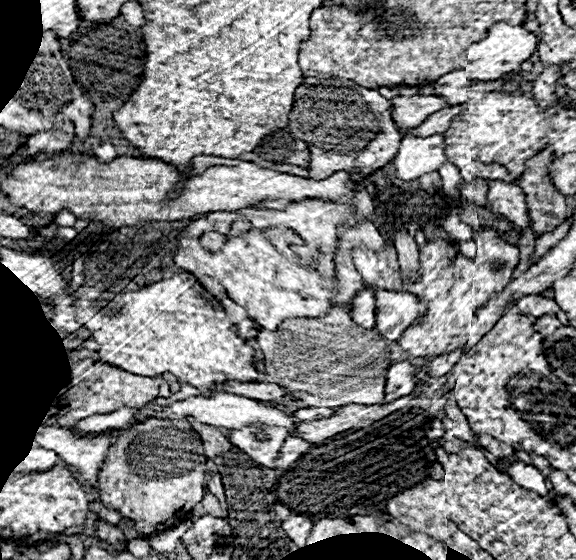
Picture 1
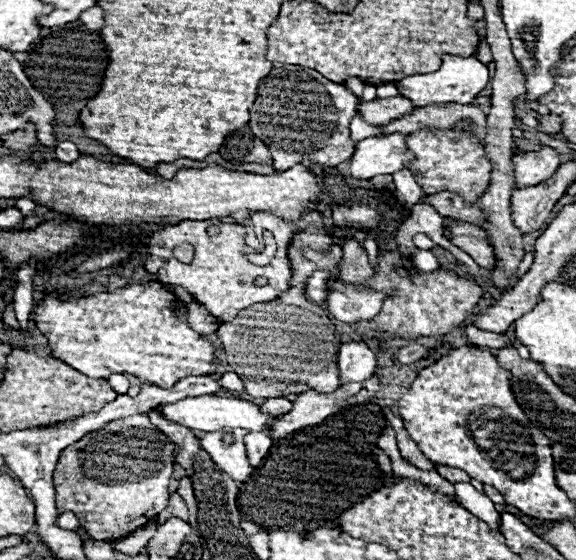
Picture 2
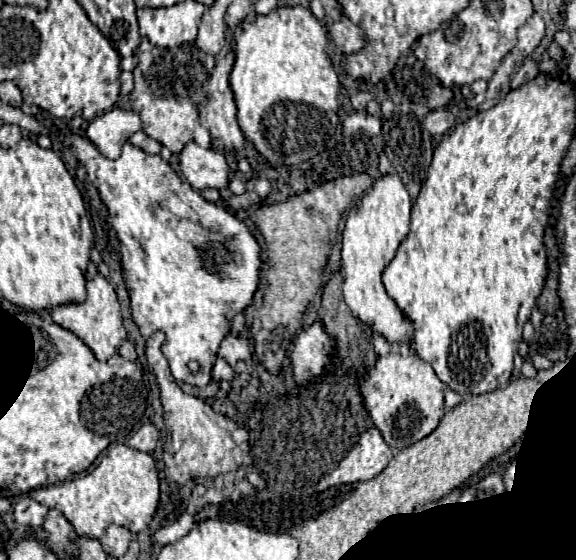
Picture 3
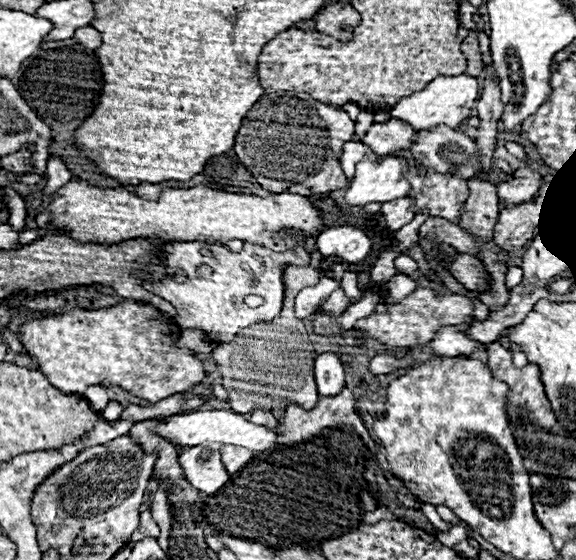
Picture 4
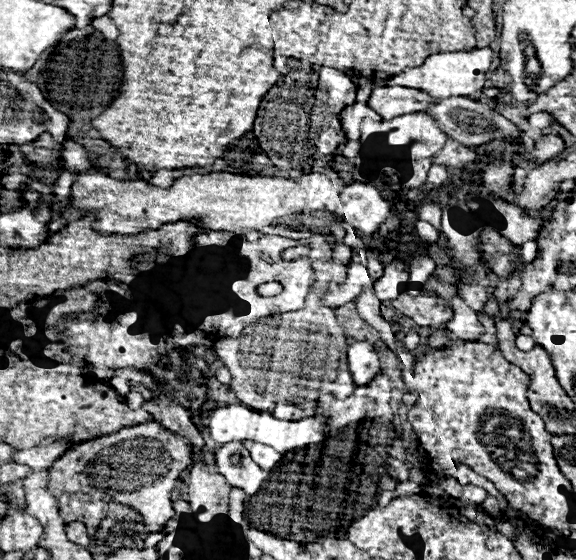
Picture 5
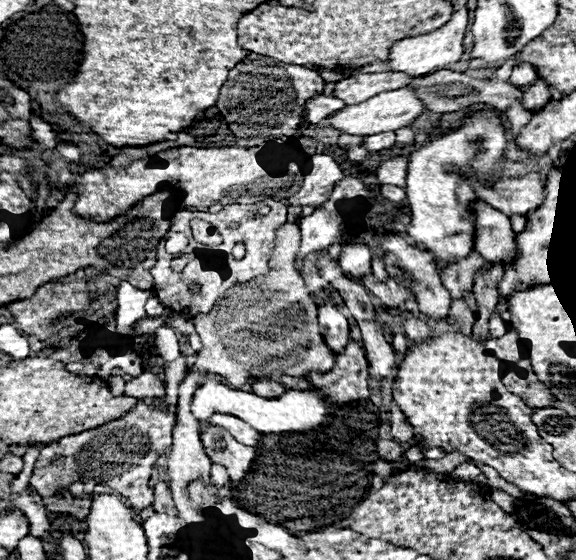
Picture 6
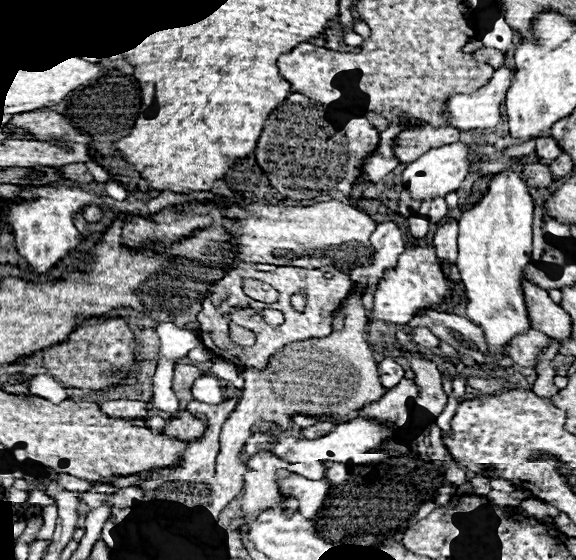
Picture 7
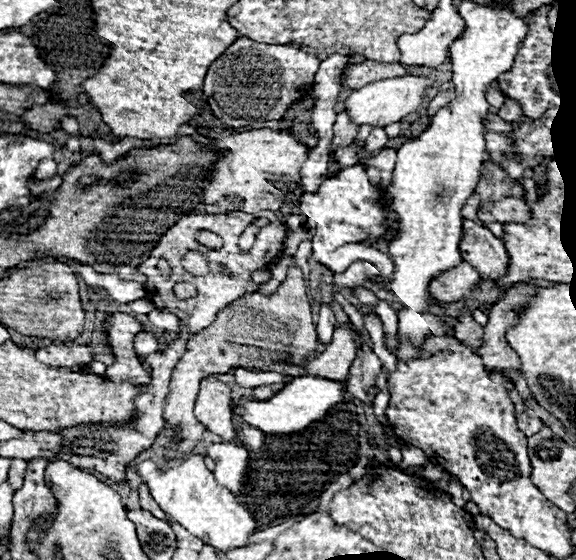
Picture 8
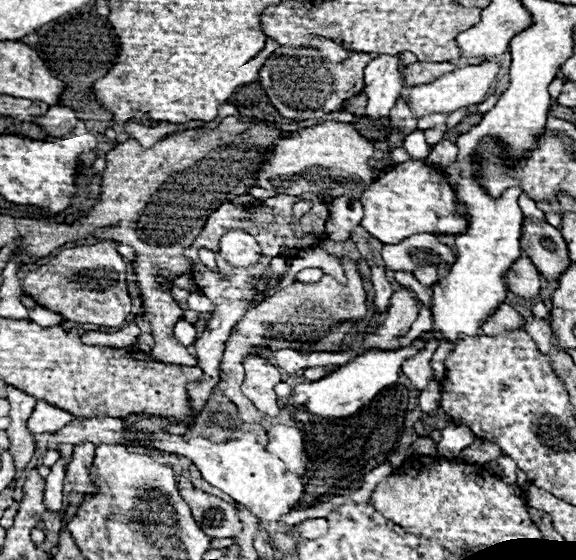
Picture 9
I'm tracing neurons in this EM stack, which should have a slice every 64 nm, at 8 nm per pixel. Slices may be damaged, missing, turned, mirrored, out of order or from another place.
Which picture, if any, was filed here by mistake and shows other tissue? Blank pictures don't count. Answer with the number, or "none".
3

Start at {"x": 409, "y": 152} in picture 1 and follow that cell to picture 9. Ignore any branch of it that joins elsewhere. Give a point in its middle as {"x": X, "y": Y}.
{"x": 467, "y": 86}

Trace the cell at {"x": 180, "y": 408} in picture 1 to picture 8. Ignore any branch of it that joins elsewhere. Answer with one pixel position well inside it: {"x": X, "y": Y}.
{"x": 307, "y": 398}

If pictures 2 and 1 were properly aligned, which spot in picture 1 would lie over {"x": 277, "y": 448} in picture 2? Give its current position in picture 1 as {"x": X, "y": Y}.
{"x": 320, "y": 447}

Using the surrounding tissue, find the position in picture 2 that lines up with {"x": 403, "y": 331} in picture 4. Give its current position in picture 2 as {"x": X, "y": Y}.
{"x": 433, "y": 320}

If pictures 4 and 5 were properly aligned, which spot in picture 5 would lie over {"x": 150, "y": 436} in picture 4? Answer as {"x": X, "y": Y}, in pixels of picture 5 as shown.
{"x": 174, "y": 428}

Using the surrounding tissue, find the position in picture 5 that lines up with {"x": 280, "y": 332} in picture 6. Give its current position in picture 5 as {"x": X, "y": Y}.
{"x": 311, "y": 363}

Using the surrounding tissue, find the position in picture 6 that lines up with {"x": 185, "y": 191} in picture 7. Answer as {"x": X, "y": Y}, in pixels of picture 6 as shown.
{"x": 148, "y": 142}

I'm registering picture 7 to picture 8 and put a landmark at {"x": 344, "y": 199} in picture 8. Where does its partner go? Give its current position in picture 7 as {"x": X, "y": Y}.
{"x": 419, "y": 269}

